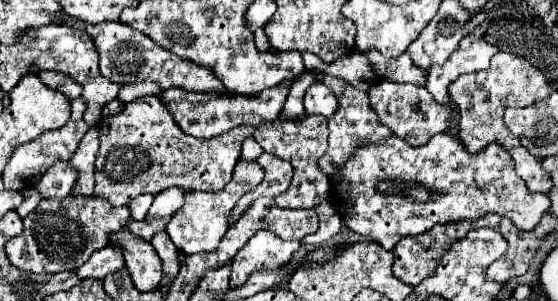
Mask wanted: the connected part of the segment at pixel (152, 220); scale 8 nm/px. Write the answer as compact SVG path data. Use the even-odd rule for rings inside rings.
M165 189L165 193L155 195L155 201L147 213L147 217L143 221L131 221L129 229L133 229L131 233L143 237L145 241L151 241L151 237L159 231L165 231L165 225L169 223L169 219L173 217L173 213L177 209L181 209L181 205L185 205L185 193L187 189Z

